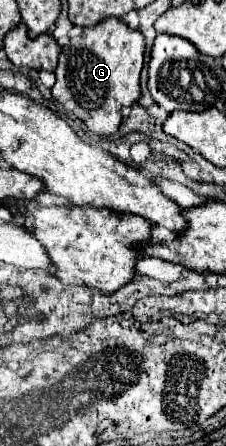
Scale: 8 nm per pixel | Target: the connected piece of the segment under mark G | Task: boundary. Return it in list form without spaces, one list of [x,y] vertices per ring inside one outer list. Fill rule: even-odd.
[[[104,18],[96,26],[84,28],[80,36],[70,38],[70,42],[62,48],[58,66],[54,70],[56,84],[52,86],[52,98],[64,104],[68,112],[80,118],[90,132],[100,136],[116,134],[122,122],[122,108],[132,106],[140,98],[140,70],[144,64],[144,36],[138,30],[128,28],[120,18]]]

